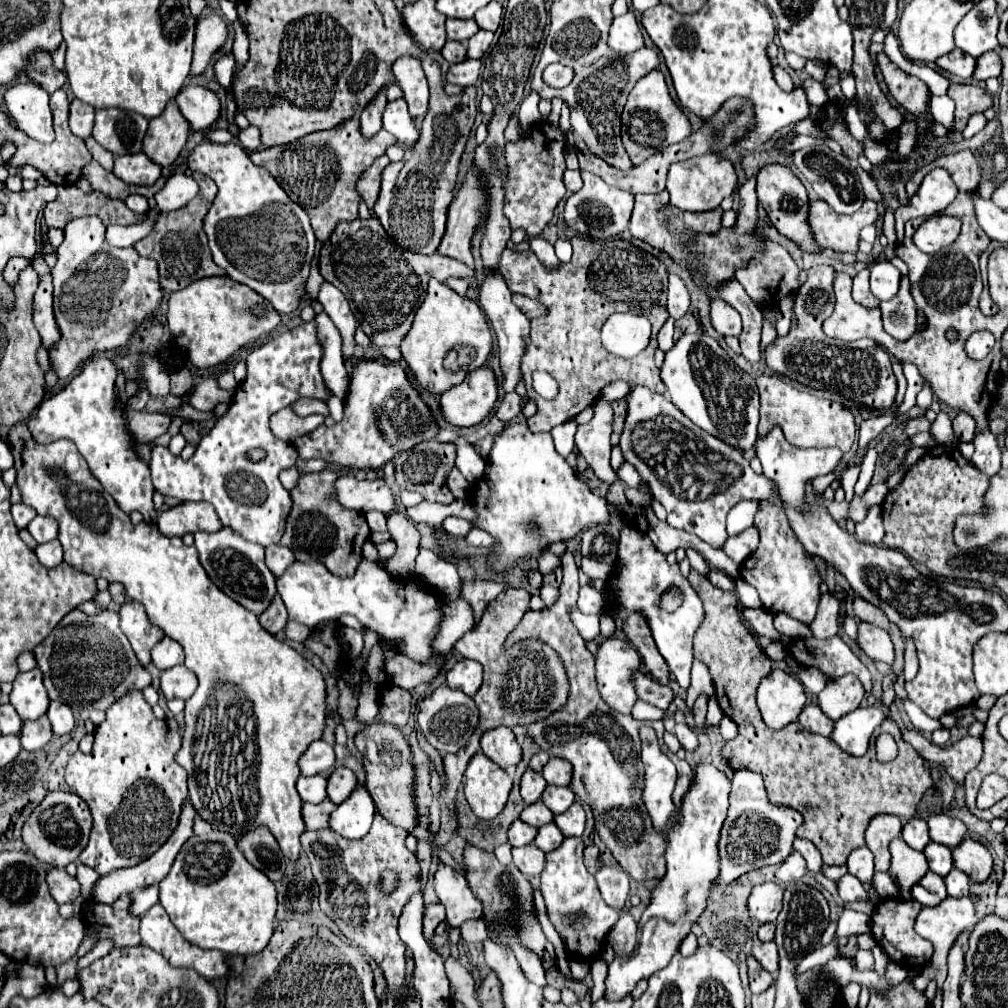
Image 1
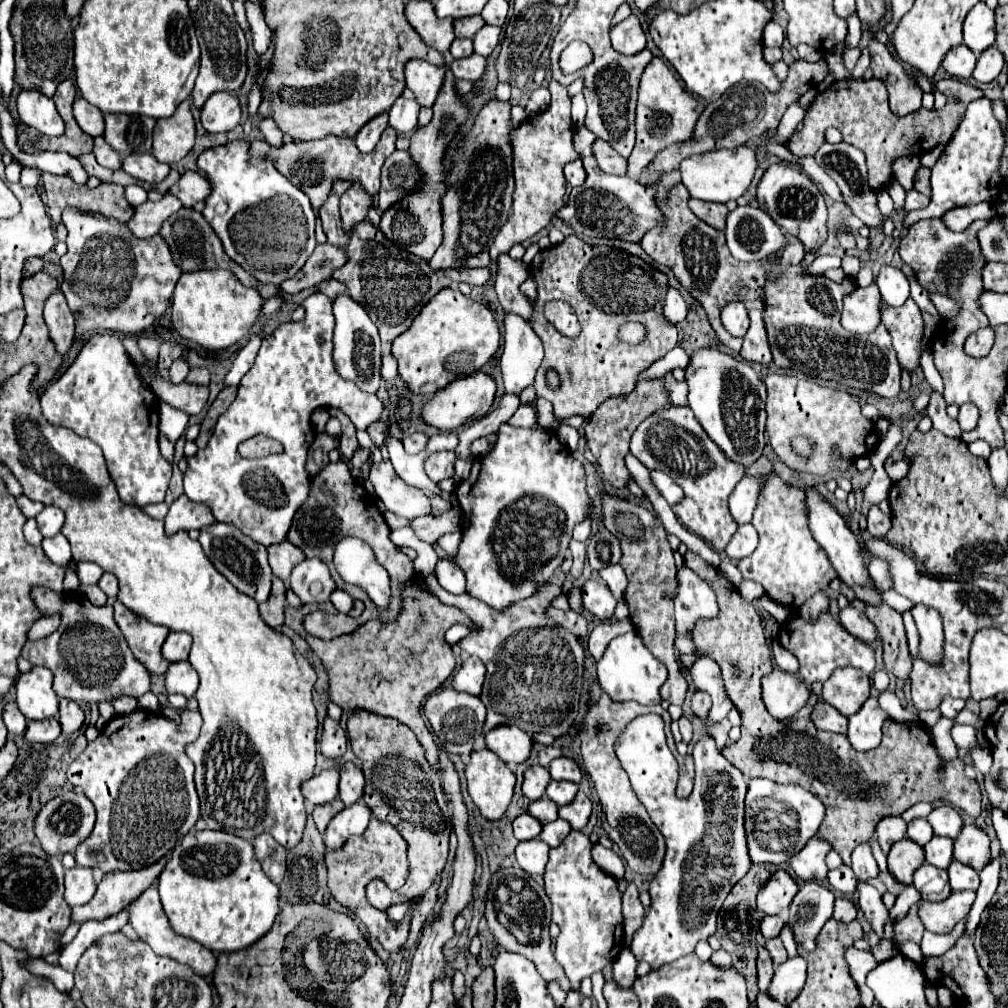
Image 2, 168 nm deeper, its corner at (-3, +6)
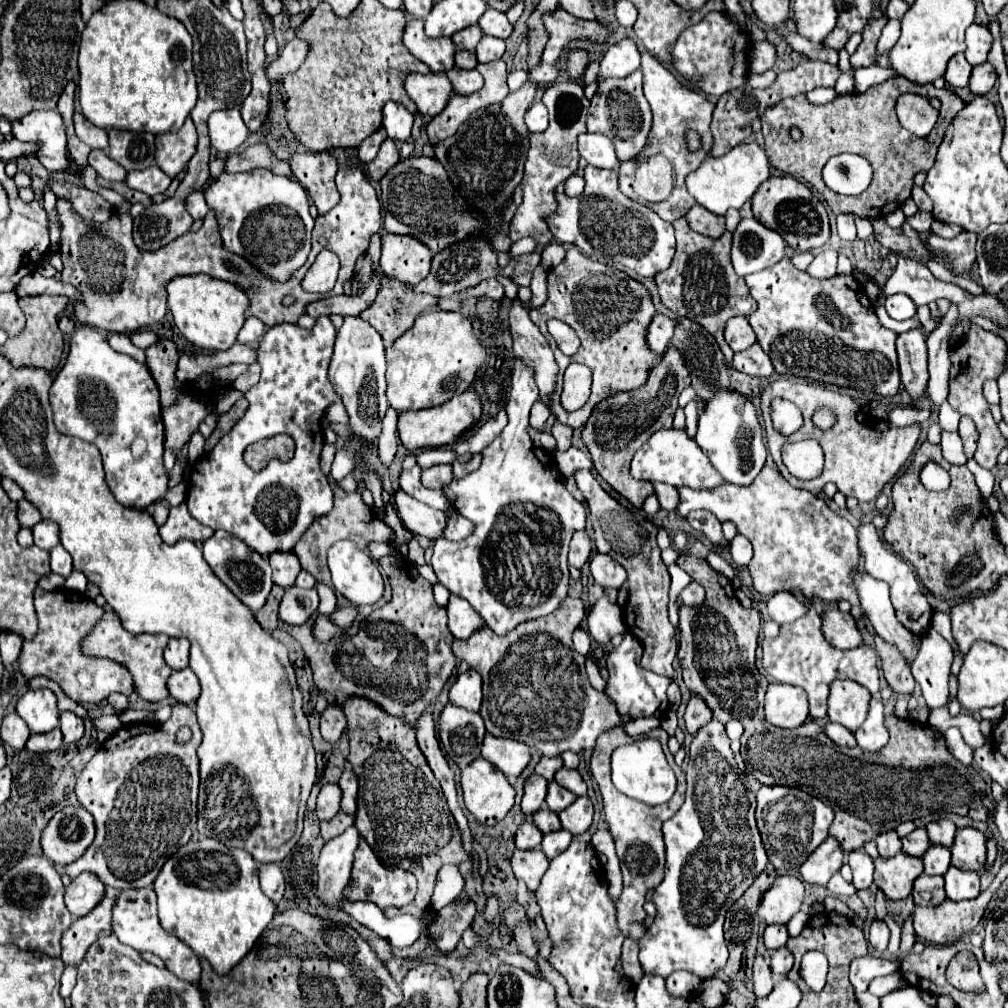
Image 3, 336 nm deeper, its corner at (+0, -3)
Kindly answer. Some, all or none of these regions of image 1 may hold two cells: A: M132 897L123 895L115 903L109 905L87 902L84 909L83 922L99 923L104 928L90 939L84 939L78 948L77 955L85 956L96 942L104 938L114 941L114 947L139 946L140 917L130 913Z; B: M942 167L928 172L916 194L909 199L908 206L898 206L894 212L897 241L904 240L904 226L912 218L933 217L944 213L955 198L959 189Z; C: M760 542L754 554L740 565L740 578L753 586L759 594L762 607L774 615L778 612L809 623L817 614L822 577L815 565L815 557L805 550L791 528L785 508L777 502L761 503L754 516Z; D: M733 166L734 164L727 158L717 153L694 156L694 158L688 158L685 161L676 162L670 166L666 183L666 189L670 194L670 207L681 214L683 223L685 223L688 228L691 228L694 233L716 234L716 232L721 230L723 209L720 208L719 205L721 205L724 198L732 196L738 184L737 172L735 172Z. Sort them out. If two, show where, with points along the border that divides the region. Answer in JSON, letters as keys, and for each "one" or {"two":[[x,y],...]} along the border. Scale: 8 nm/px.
{"A":"one","B":"one","C":"one","D":{"two":[[718,207],[704,211],[686,210],[681,214]]}}

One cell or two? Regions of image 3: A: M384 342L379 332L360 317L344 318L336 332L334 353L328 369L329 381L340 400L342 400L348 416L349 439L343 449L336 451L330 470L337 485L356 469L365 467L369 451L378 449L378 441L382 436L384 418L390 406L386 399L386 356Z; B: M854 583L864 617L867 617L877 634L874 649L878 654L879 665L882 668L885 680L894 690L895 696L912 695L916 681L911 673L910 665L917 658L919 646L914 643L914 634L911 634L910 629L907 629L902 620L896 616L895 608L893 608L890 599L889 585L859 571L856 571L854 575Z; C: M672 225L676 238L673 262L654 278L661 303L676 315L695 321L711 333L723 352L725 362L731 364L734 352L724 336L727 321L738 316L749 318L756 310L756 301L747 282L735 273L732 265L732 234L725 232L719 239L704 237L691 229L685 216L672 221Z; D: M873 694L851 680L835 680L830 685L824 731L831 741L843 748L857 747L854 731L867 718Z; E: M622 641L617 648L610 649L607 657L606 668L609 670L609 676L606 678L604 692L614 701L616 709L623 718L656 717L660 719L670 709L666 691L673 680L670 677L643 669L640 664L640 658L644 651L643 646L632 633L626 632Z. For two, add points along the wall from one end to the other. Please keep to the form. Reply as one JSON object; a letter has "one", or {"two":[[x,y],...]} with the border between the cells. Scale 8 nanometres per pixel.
{"A":"one","B":{"two":[[877,636],[890,643],[909,666]]},"C":"one","D":{"two":[[826,721],[841,724],[853,732]]},"E":"one"}

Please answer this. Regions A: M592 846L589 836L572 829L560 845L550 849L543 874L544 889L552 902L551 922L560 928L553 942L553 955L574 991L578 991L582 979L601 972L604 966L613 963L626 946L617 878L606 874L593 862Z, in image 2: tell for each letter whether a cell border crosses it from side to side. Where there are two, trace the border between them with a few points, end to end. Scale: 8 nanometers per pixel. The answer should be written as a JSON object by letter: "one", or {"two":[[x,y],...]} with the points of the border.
{"A":"one"}

